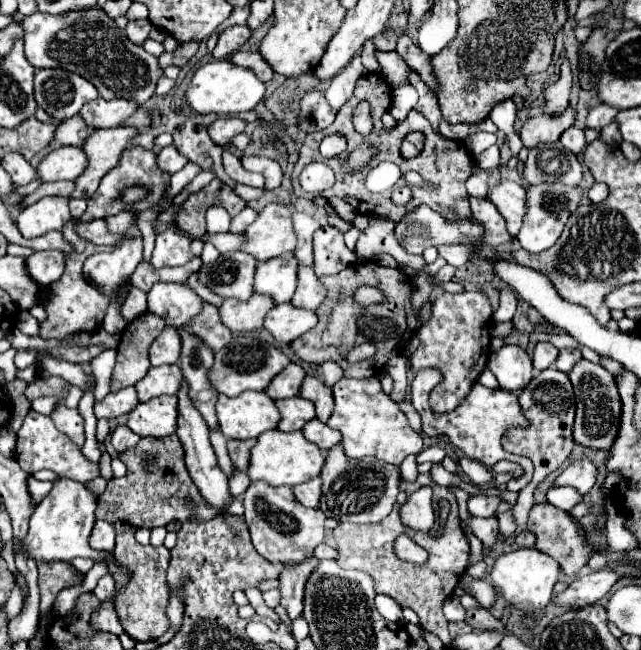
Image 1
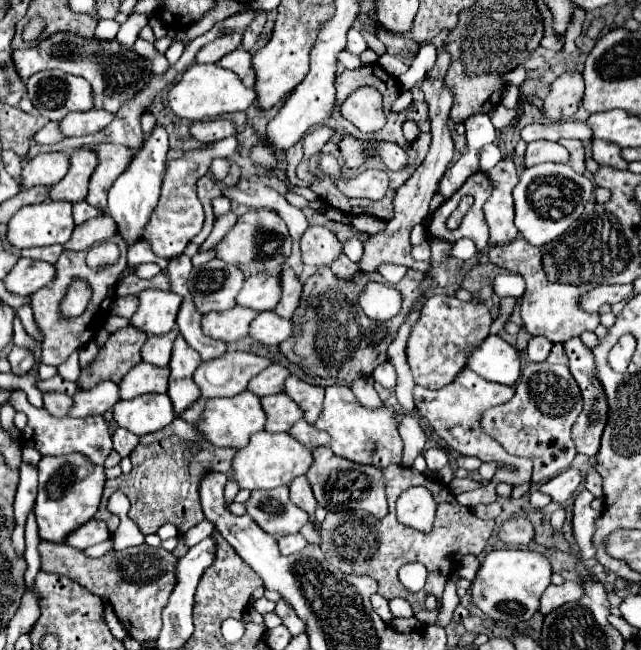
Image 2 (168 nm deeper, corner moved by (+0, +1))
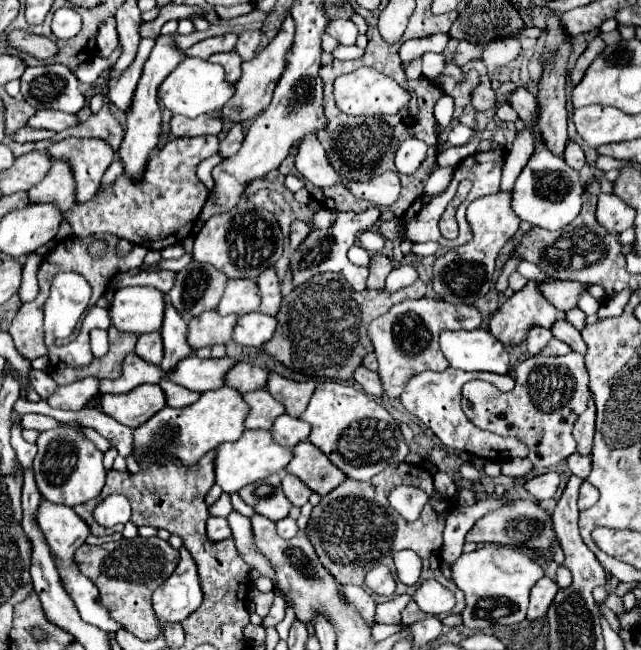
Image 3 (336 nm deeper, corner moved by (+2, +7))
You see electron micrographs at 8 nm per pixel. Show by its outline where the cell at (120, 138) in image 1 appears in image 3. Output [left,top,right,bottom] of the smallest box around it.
[29,160,77,212]

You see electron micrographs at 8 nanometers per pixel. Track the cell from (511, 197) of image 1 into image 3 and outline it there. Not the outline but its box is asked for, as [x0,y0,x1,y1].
[433,192,521,304]

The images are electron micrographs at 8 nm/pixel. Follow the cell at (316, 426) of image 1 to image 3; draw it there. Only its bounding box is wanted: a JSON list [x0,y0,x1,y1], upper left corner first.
[271,414,311,446]

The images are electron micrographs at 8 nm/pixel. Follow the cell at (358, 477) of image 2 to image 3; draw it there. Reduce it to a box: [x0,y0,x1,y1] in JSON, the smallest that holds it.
[285,442,347,496]

